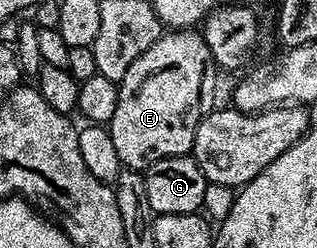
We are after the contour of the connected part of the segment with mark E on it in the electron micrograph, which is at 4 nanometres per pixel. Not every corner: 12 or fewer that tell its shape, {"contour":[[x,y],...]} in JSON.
{"contour":[[195,28],[161,32],[118,82],[121,166],[191,154],[217,104]]}

